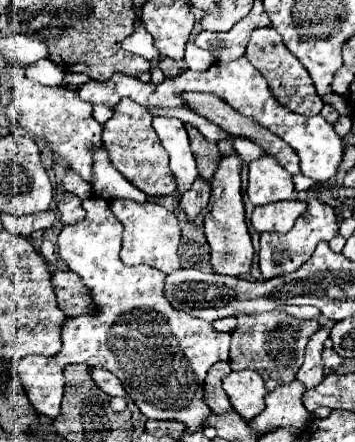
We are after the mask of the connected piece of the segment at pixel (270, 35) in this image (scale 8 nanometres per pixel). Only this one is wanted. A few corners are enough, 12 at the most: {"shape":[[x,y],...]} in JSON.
{"shape":[[272,27],[252,33],[246,59],[278,103],[318,115],[322,99]]}

